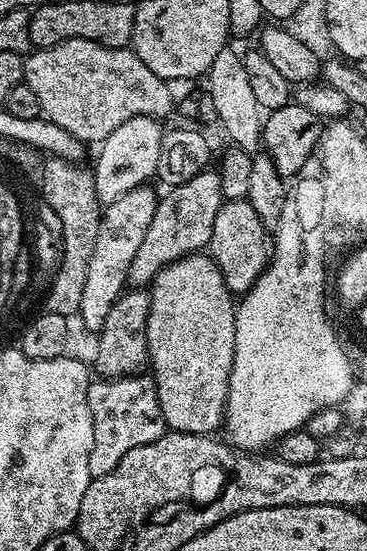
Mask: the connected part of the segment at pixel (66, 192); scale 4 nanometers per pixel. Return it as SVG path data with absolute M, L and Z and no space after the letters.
M61 157L47 158L43 165L42 193L53 203L60 216L60 229L64 229L63 256L60 257L60 273L50 285L45 296L45 310L67 317L77 316L84 284L88 277L88 261L96 245L96 233L100 233L103 204L98 202L96 181L89 166Z

